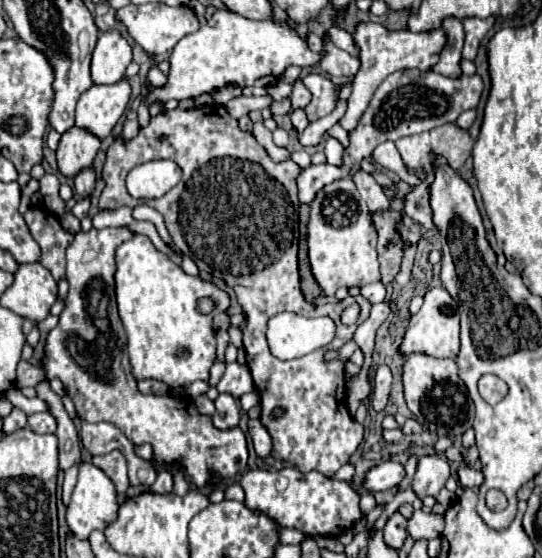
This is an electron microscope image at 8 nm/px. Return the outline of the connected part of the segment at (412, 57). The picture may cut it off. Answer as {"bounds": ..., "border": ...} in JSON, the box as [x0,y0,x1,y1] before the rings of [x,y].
{"bounds":[341,22,447,132],"border":[[[359,22],[353,30],[353,40],[355,40],[355,46],[359,48],[361,68],[353,78],[353,90],[351,90],[351,96],[347,102],[349,106],[347,106],[345,116],[341,118],[341,126],[347,132],[351,132],[357,126],[363,110],[367,108],[367,102],[371,100],[377,86],[387,78],[387,74],[391,74],[395,70],[405,70],[405,68],[429,70],[439,60],[439,52],[443,50],[443,46],[447,42],[447,38],[441,30],[413,34],[409,30],[387,30],[385,26],[381,26],[377,22]]]}

